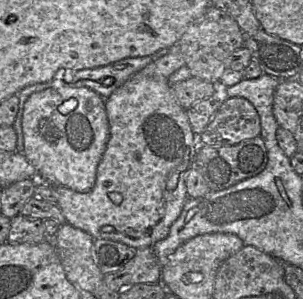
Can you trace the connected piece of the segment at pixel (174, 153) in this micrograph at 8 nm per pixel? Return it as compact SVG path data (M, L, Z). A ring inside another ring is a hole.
M177 42L167 55L153 59L105 100L110 135L97 166L94 187L89 192L80 193L65 186L54 186L57 194L56 204L67 223L87 232L94 239L109 239L134 249L152 247L168 235L171 225L180 216L189 198L186 175L194 166L198 150L197 136L192 131L186 110L177 102L168 81L170 75L183 66L185 60L178 50Z

